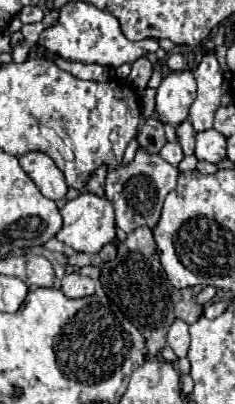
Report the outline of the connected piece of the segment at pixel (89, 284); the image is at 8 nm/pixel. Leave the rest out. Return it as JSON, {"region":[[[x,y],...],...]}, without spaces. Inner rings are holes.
{"region":[[[65,274],[65,278],[61,280],[61,290],[67,298],[85,298],[95,294],[95,284],[91,278],[81,276],[81,274]]]}

